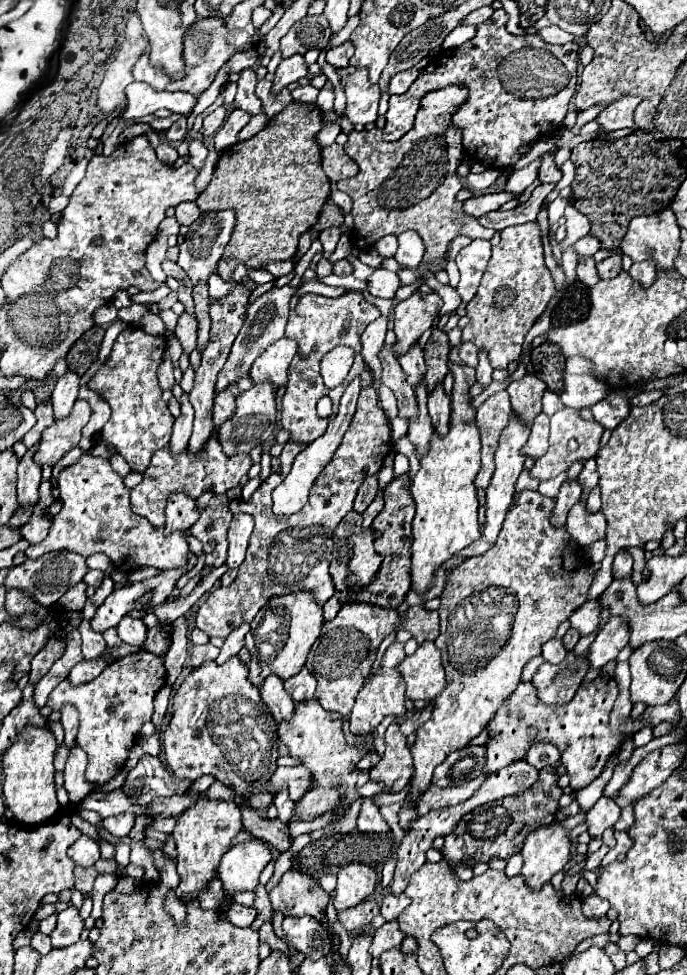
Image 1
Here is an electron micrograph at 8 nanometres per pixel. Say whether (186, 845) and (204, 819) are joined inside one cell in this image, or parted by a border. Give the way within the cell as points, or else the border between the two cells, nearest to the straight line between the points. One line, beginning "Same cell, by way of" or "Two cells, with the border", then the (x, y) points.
Same cell, by way of (194, 832)

